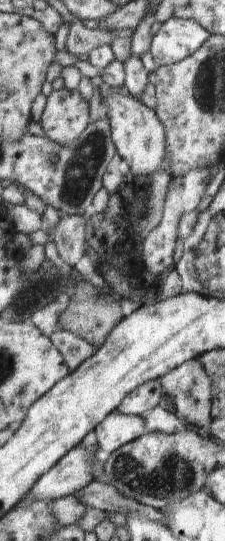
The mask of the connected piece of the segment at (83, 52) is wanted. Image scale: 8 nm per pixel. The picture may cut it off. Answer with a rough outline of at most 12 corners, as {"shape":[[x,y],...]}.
{"shape":[[70,28],[66,49],[88,58],[99,46],[113,46],[115,32]]}

